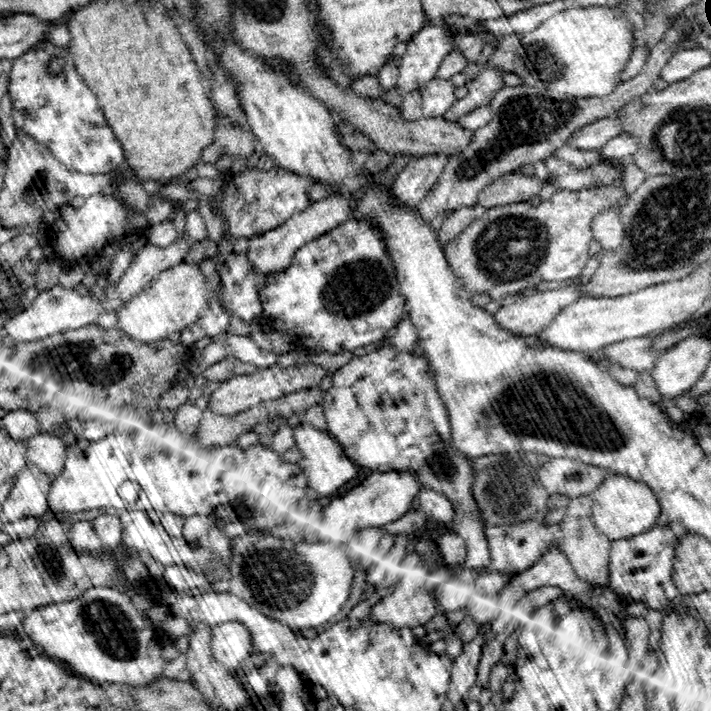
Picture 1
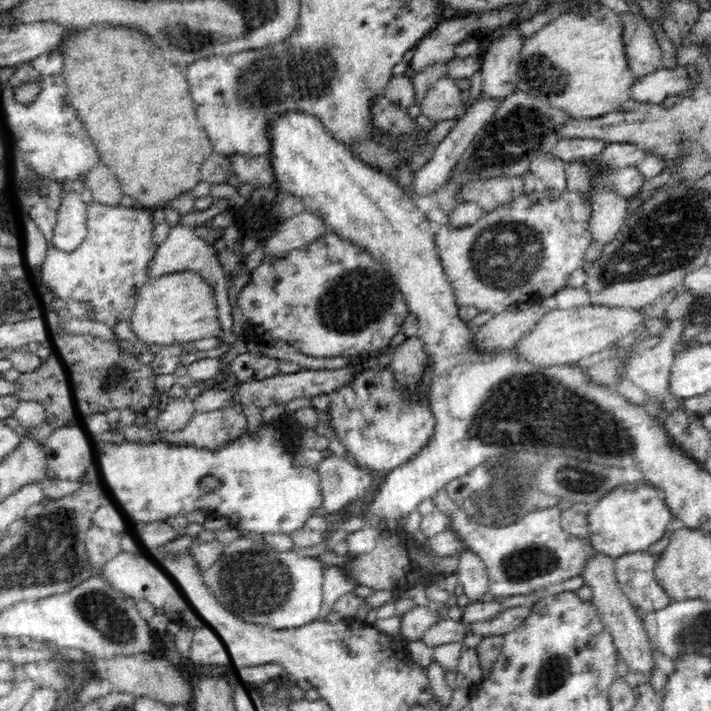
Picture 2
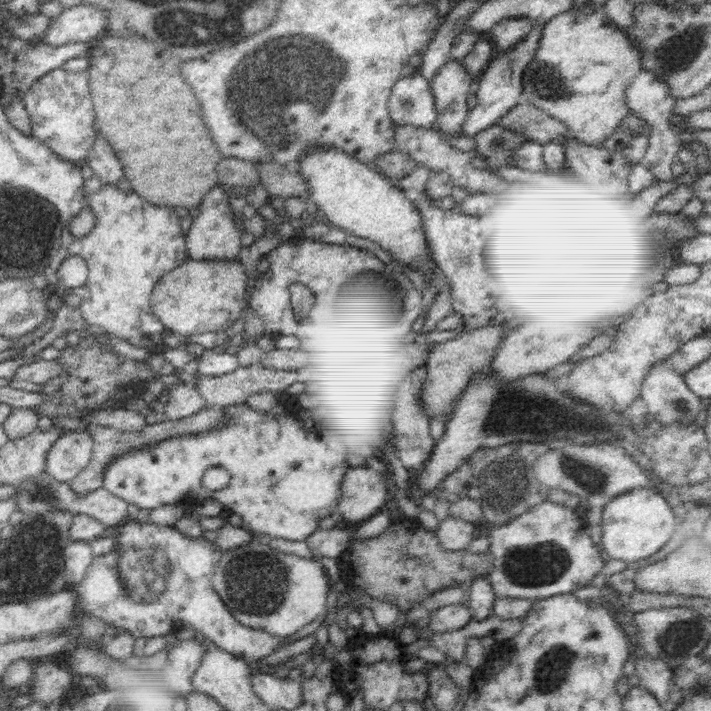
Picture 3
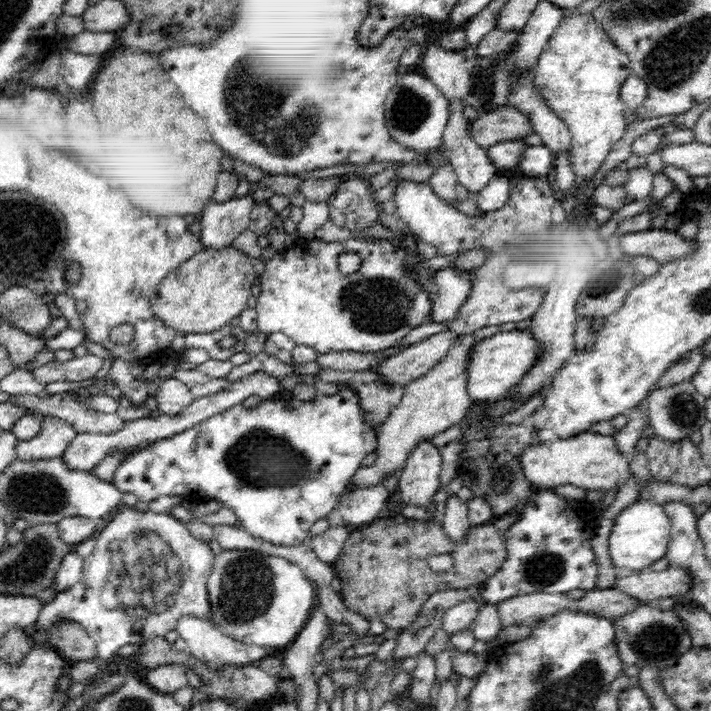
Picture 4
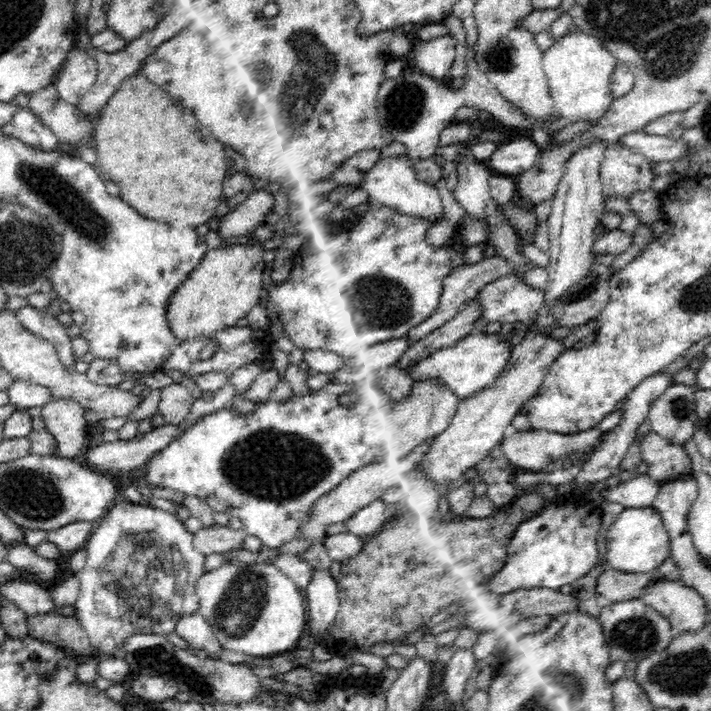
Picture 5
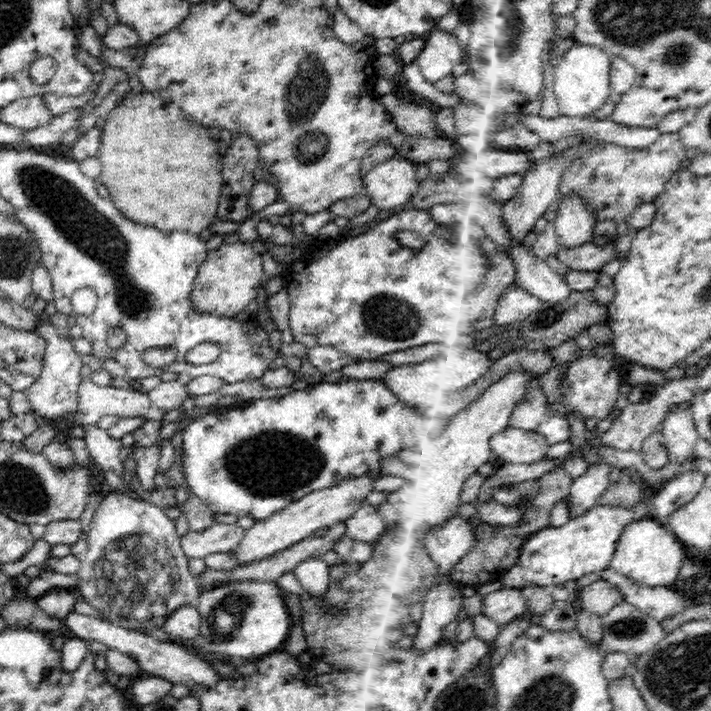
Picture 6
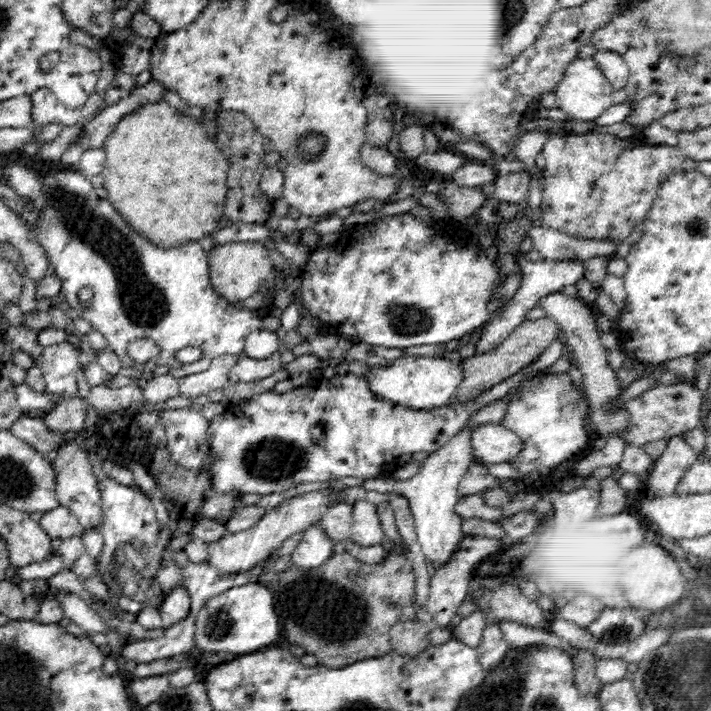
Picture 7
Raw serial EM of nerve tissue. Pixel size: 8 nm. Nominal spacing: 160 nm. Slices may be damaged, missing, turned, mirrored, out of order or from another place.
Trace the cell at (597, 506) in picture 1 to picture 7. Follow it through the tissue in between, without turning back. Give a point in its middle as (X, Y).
(651, 577)

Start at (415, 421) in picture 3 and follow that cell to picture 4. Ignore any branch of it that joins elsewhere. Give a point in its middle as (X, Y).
(420, 481)

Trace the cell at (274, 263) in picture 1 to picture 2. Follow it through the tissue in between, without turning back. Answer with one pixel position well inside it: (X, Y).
(306, 228)

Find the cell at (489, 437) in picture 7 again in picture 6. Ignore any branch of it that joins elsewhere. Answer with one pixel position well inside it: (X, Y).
(512, 445)

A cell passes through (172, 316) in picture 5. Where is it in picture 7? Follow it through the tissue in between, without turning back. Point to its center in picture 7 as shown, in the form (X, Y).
(237, 270)

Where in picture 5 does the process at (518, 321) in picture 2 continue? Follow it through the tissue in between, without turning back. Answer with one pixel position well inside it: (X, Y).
(424, 414)

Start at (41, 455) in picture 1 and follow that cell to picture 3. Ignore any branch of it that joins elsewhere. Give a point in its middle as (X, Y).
(70, 455)

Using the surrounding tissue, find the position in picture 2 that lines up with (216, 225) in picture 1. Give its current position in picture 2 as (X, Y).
(207, 234)

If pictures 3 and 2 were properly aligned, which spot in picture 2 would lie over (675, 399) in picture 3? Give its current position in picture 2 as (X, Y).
(672, 400)

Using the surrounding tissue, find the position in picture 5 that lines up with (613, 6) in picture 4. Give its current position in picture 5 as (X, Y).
(610, 0)

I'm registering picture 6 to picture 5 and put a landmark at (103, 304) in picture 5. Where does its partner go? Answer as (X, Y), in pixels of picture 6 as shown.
(99, 304)

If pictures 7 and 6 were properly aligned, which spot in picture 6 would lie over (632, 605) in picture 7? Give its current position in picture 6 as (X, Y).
(633, 599)

